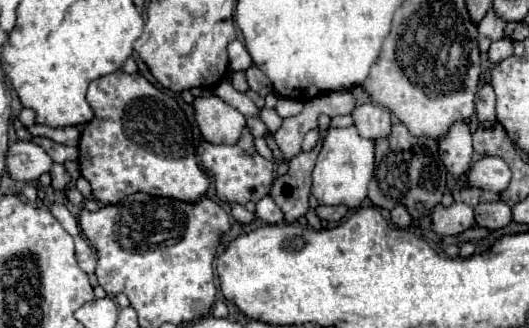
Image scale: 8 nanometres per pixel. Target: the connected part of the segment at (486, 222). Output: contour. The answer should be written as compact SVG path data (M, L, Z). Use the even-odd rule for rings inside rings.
M503 201L481 203L475 207L475 219L477 219L479 227L501 229L511 223L511 207Z

